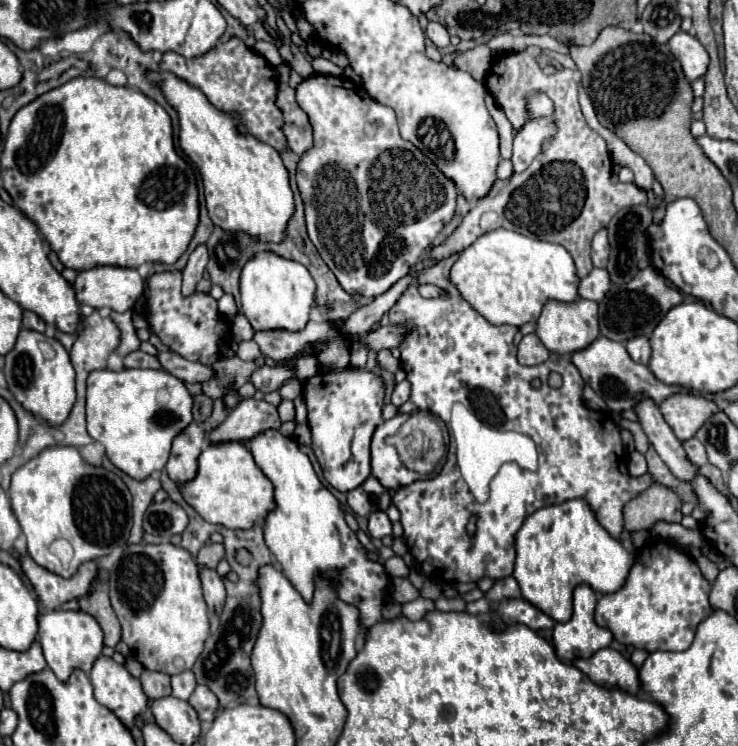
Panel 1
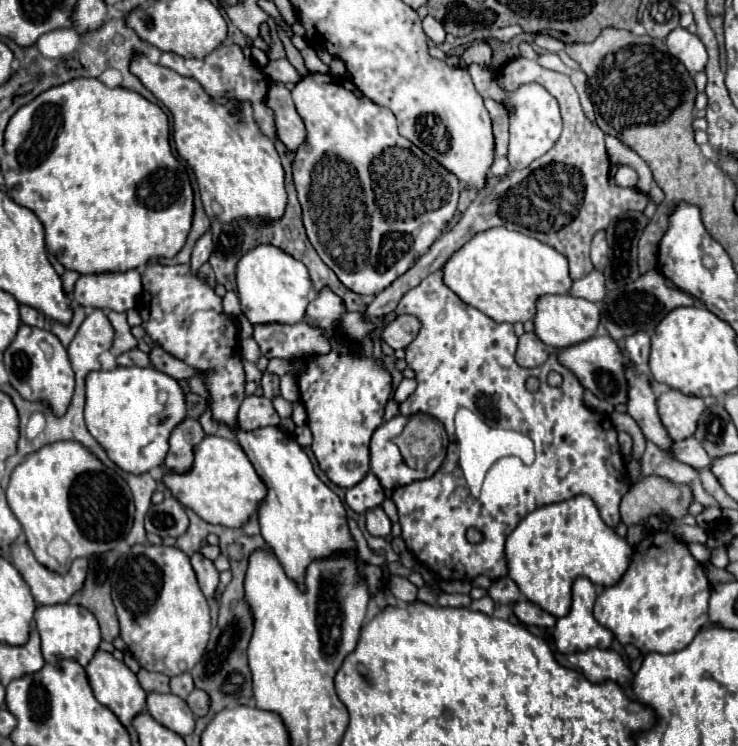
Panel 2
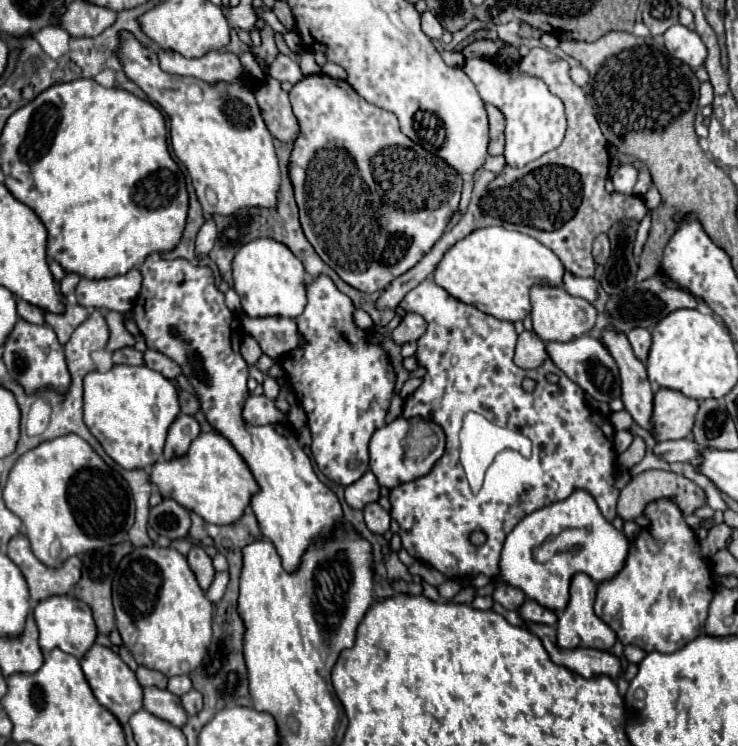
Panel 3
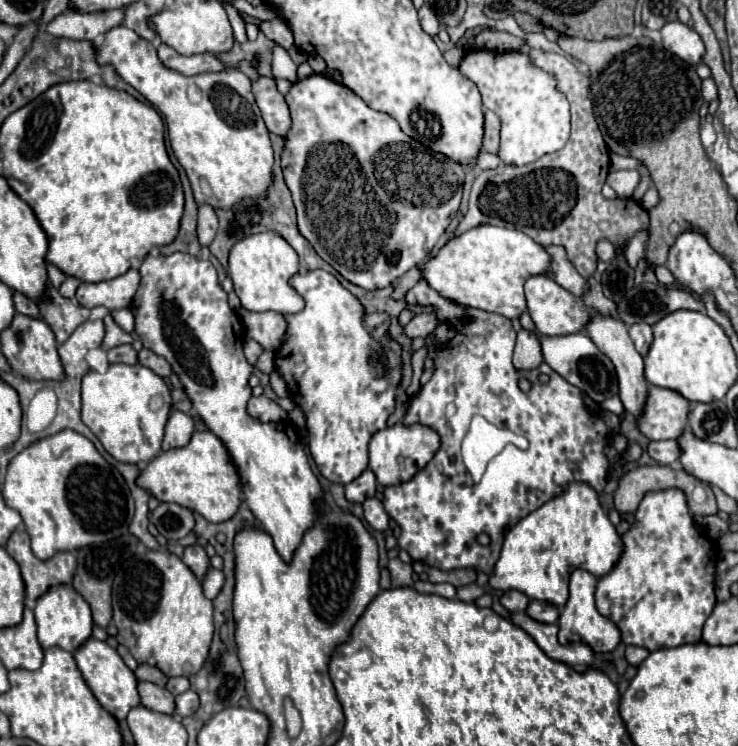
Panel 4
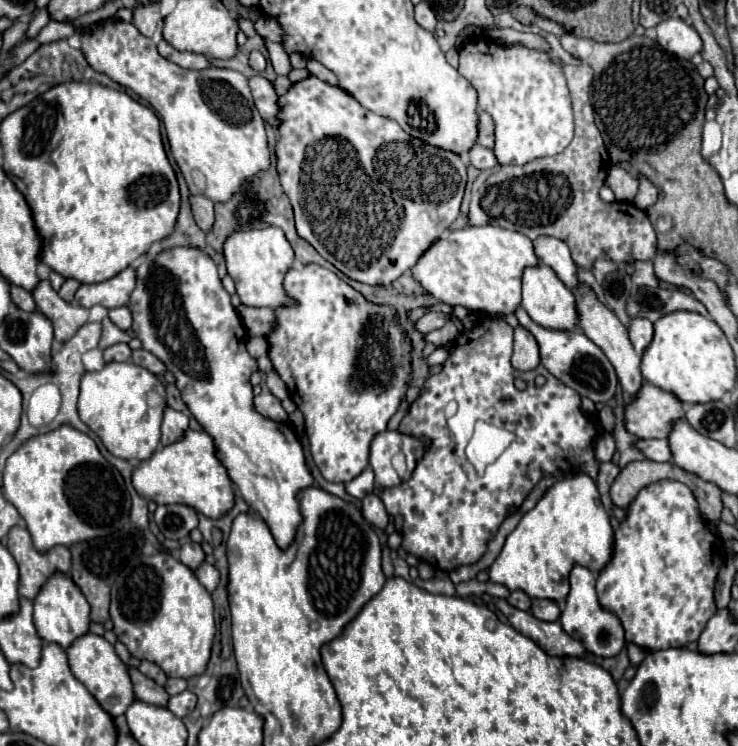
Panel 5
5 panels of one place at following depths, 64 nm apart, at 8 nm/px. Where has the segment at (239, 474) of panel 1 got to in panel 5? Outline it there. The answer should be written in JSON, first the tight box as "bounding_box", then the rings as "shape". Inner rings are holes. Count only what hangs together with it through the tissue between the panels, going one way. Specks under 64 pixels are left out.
{"bounding_box":[132,430,234,520],"shape":[[[188,430],[182,440],[156,450],[152,458],[144,460],[132,474],[132,484],[140,496],[156,504],[186,504],[196,512],[216,520],[232,510],[234,490],[232,480],[216,456],[216,446],[210,434]]]}

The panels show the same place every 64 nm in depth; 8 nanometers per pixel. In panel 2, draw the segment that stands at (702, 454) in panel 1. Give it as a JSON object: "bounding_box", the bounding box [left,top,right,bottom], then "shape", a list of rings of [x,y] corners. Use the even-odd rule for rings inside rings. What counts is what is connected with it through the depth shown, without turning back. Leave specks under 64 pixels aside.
{"bounding_box":[674,436,710,468],"shape":[[[694,436],[674,444],[674,458],[692,466],[692,468],[702,468],[702,466],[710,464],[706,450],[700,446],[700,442],[696,442]]]}

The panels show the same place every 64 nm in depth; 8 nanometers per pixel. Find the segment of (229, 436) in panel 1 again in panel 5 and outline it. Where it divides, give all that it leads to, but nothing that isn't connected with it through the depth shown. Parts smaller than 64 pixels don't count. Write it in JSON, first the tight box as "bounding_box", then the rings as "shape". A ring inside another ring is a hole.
{"bounding_box":[254,392,288,422],"shape":[[[262,392],[260,396],[254,396],[254,410],[274,422],[286,422],[286,418],[288,418],[280,400],[270,392]]]}

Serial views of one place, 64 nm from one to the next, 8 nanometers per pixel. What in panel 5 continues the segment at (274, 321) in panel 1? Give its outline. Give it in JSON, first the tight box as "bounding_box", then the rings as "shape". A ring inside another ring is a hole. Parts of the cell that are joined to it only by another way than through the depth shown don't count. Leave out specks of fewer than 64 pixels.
{"bounding_box":[224,226,296,310],"shape":[[[268,226],[262,230],[234,232],[224,242],[224,258],[228,274],[236,284],[236,294],[240,296],[244,306],[260,306],[274,310],[296,306],[296,300],[288,298],[288,292],[284,290],[284,274],[294,264],[294,250],[280,228]]]}

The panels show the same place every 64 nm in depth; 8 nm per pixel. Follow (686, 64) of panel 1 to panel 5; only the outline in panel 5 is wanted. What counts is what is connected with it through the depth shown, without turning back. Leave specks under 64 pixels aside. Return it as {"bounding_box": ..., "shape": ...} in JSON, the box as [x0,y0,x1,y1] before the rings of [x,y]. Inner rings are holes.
{"bounding_box":[656,16,702,60],"shape":[[[678,16],[660,22],[656,26],[656,32],[658,32],[658,38],[656,38],[658,44],[664,50],[668,50],[684,60],[692,60],[696,54],[702,52],[700,36],[696,34],[696,30],[692,26],[688,26]]]}

